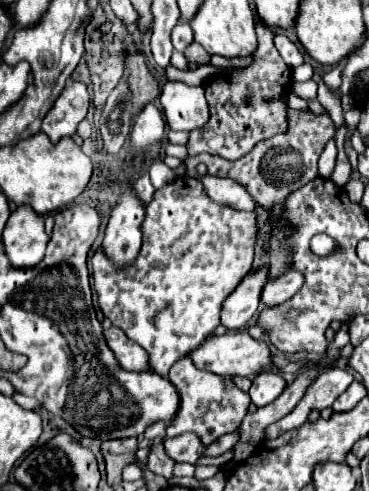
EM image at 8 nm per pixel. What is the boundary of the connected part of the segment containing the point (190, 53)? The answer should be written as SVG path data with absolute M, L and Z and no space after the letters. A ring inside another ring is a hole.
M192 42L186 50L184 50L186 60L190 62L198 62L198 64L208 64L208 52L204 52L196 42Z

